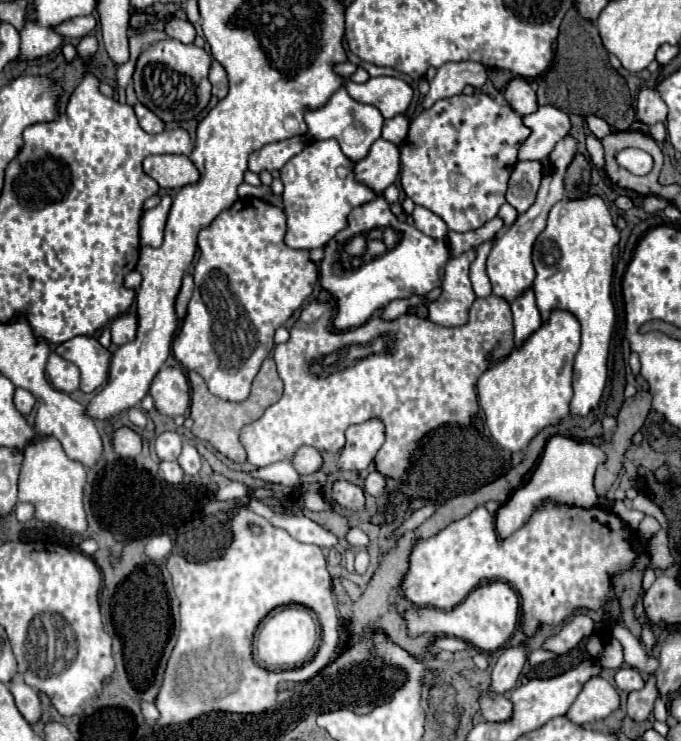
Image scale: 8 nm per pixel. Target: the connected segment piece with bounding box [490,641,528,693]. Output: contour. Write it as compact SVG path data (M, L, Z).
M522 641L516 647L508 647L500 655L500 659L498 659L498 663L496 663L494 671L492 671L490 691L504 693L504 691L508 691L508 689L512 689L516 685L516 681L520 677L520 671L522 671L522 667L526 663L526 655L528 655L526 647L528 647L526 641Z

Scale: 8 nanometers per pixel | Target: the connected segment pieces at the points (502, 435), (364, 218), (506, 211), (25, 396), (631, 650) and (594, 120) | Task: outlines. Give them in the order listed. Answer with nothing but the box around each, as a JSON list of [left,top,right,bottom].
[[478,311,580,451],[318,195,448,331],[498,203,518,229],[14,389,36,415],[612,623,658,673],[586,115,610,139]]

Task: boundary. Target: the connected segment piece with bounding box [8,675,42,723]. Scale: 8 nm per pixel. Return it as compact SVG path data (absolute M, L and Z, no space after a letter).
M16 675L16 677L8 683L8 689L10 689L10 693L14 695L16 707L18 707L18 711L24 715L24 719L26 719L28 723L38 721L38 719L40 719L40 711L42 711L42 709L40 709L38 693L36 693L32 687L28 687L20 675Z

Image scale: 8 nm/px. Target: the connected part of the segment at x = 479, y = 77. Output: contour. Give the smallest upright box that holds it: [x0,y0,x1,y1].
[422,61,488,109]

